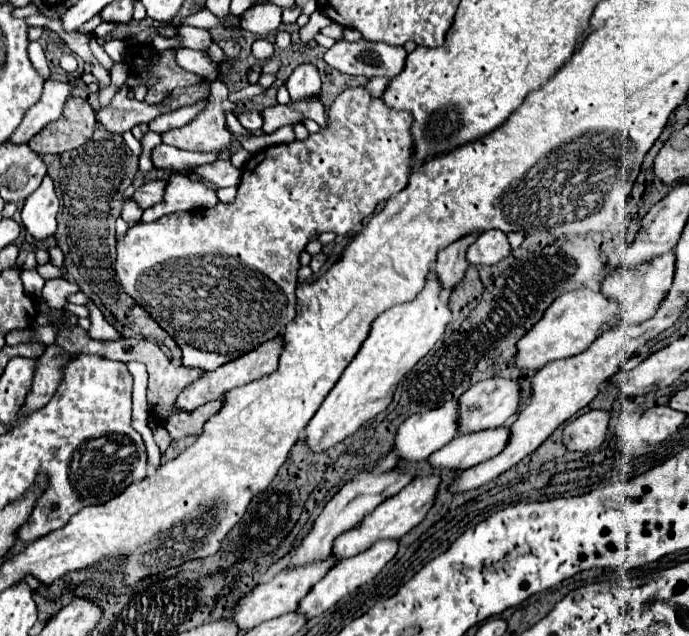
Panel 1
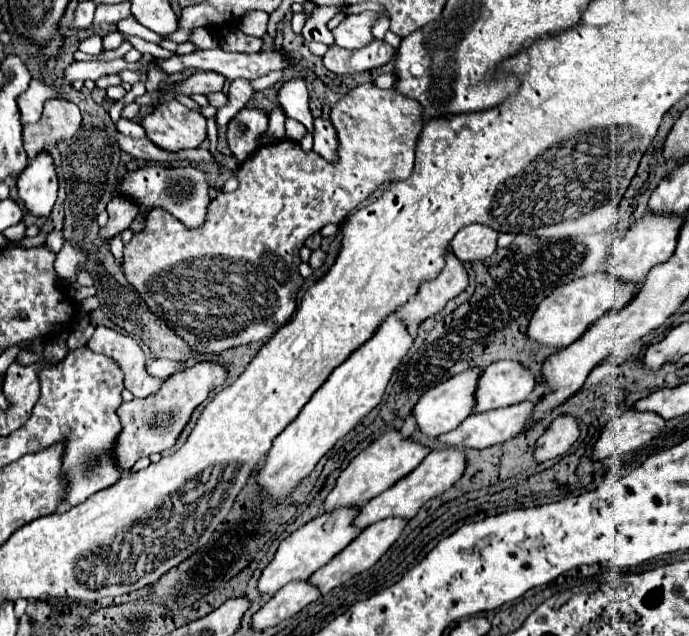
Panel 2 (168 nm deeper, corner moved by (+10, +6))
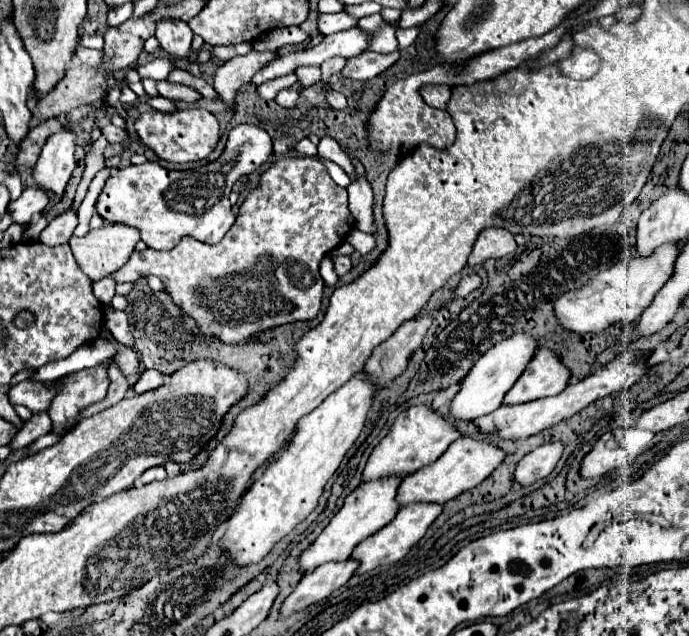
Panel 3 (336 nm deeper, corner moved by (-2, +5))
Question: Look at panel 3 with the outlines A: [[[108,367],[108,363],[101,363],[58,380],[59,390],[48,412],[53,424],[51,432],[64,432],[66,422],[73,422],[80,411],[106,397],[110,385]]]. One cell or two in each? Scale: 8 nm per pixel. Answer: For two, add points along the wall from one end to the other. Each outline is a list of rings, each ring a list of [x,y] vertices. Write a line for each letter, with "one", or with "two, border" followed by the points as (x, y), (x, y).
A: one

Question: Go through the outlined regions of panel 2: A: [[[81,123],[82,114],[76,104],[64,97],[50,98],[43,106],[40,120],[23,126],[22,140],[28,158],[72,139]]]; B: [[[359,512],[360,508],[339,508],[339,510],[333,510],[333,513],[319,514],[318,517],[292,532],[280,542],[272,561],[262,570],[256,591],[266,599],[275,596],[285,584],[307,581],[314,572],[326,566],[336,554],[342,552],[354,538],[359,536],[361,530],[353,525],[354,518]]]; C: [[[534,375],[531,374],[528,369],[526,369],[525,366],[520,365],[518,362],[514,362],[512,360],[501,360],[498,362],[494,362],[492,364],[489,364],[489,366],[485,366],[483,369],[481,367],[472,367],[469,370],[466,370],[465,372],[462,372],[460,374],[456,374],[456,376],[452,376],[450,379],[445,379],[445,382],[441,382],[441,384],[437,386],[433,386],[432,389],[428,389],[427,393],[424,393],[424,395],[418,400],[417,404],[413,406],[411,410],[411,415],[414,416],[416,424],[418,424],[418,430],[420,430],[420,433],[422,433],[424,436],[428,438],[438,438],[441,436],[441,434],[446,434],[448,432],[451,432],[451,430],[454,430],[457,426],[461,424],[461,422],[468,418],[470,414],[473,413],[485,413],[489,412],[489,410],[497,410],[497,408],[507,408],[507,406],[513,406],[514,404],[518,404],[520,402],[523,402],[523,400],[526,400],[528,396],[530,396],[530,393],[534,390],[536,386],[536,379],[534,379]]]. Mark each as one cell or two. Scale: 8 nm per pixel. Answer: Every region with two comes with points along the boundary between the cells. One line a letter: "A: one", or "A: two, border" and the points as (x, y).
A: one
B: one
C: two, border (481, 369), (474, 391), (473, 412)

